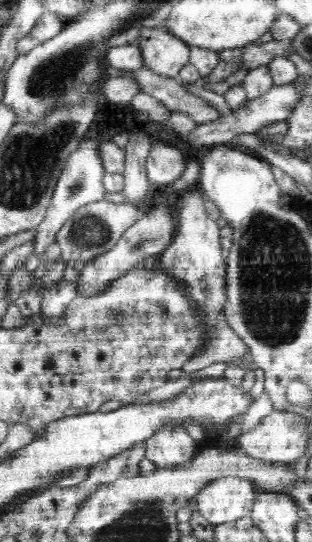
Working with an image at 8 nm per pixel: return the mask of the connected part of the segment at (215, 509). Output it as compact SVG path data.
M238 476L211 481L195 498L197 511L210 525L248 517L258 494L254 483Z

